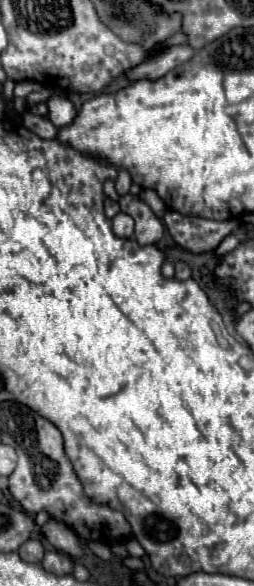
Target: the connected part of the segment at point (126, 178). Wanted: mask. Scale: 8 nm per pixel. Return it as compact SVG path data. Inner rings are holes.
M120 170L120 172L118 172L118 178L116 178L116 190L118 190L118 194L120 194L120 196L128 194L128 192L130 192L130 184L132 184L130 174L128 174L126 170Z

